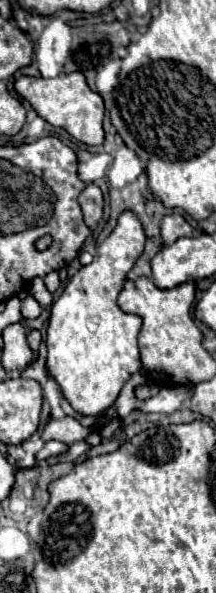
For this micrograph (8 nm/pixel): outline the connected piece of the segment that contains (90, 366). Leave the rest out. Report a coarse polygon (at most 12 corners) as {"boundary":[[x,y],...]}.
{"boundary":[[122,212],[52,304],[46,366],[80,414],[142,368],[116,298],[146,232]]}

